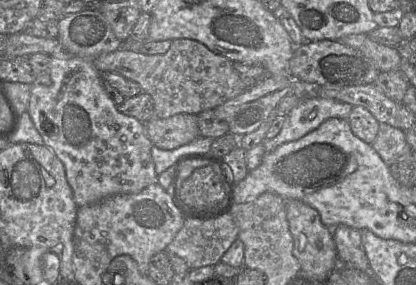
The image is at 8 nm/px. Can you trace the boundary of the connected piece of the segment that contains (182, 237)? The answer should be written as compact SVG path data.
M231 213L210 220L185 217L183 226L165 251L182 258L190 269L215 266L238 239L238 233Z

